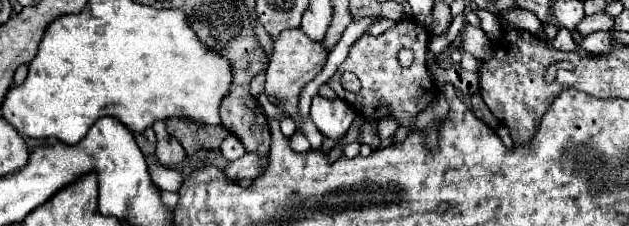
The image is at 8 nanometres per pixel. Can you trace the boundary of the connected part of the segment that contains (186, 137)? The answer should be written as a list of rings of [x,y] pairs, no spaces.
[[[173,118],[167,124],[171,136],[175,136],[187,154],[195,154],[199,150],[219,150],[221,142],[229,136],[229,130],[223,126],[193,126],[191,122]]]

